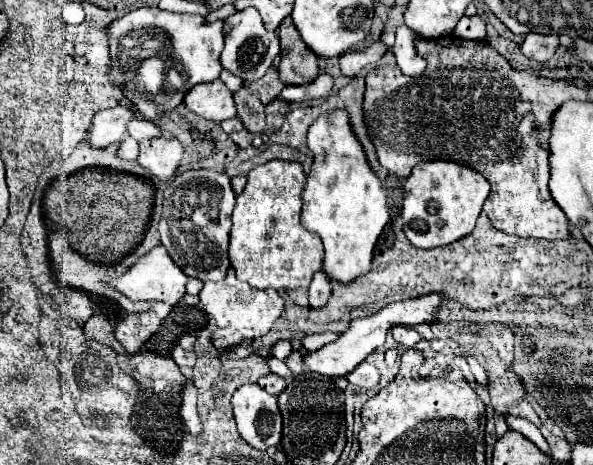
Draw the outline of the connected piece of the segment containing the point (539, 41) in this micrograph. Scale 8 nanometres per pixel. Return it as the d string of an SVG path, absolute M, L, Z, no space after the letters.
M526 34L524 42L520 44L522 54L536 62L546 62L554 56L554 50L558 48L558 36L542 36L542 34Z

